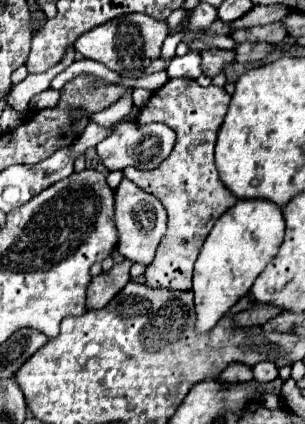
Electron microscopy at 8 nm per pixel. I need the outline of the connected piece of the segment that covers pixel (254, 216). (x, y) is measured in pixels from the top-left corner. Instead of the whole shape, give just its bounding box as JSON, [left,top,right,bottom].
[194,200,284,332]

